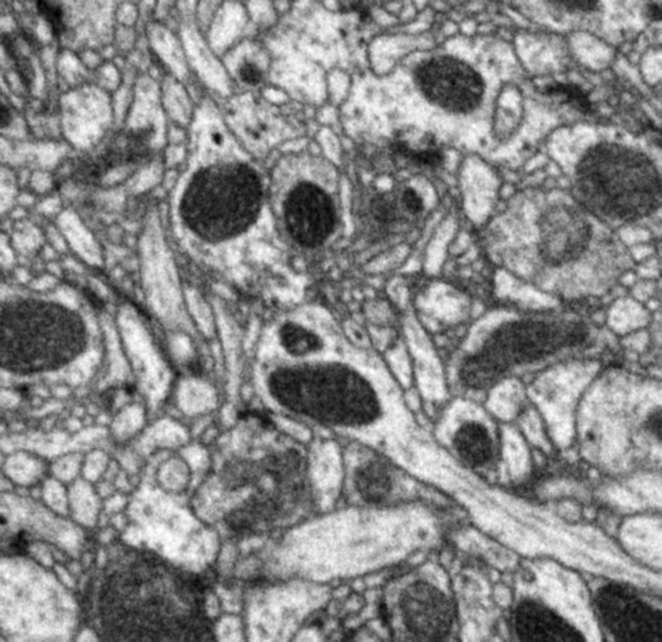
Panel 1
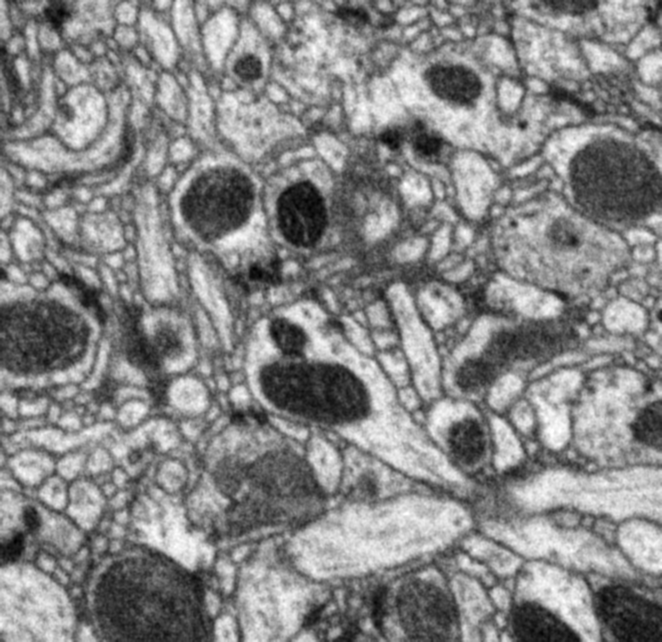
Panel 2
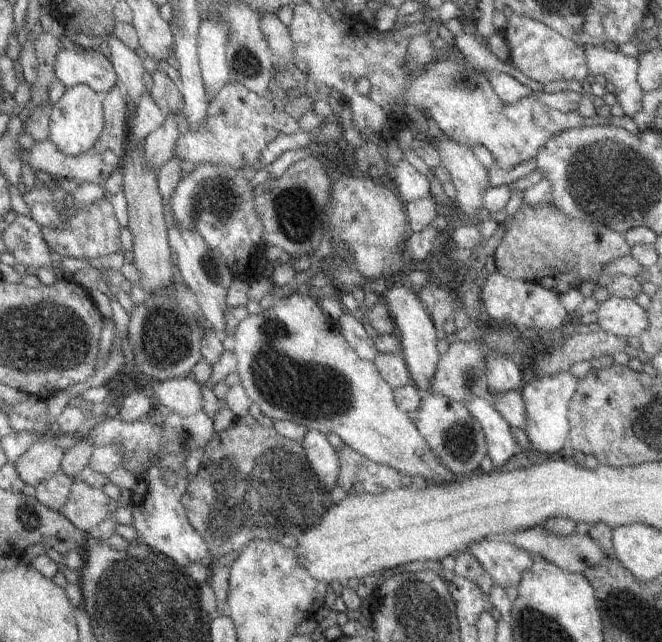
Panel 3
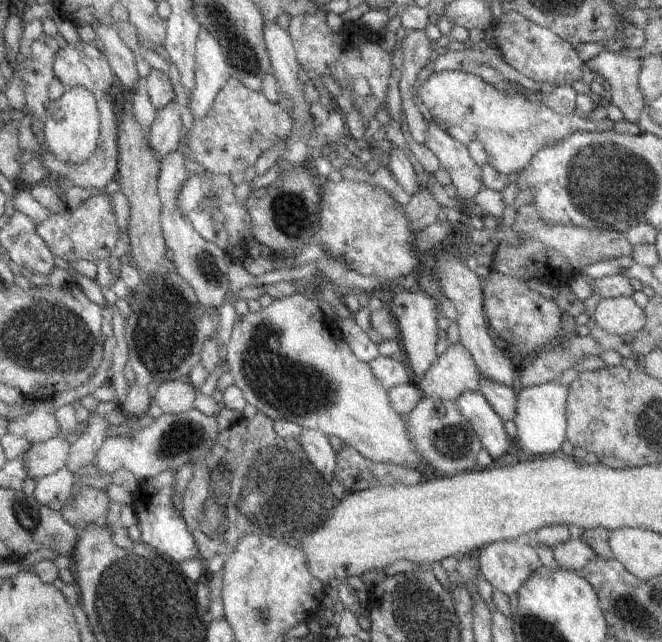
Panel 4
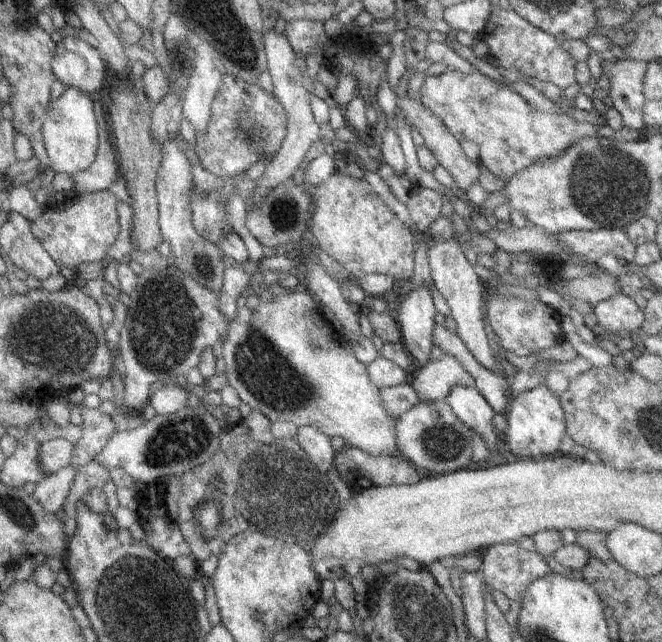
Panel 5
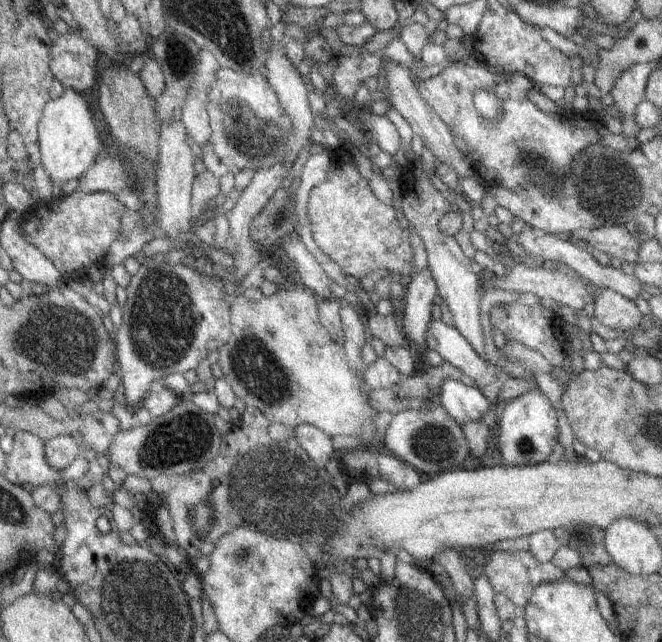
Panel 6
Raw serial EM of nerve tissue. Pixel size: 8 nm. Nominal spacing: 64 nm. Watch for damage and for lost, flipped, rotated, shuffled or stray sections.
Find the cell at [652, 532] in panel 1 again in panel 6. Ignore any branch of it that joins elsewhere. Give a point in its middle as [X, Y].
[631, 545]

